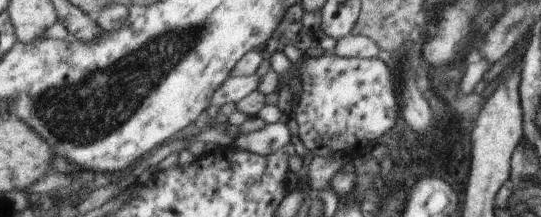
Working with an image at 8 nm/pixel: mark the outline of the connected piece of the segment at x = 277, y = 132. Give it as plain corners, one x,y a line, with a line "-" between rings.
284,122
266,123
263,128
241,134
232,146
254,154
266,156
290,144
290,128

